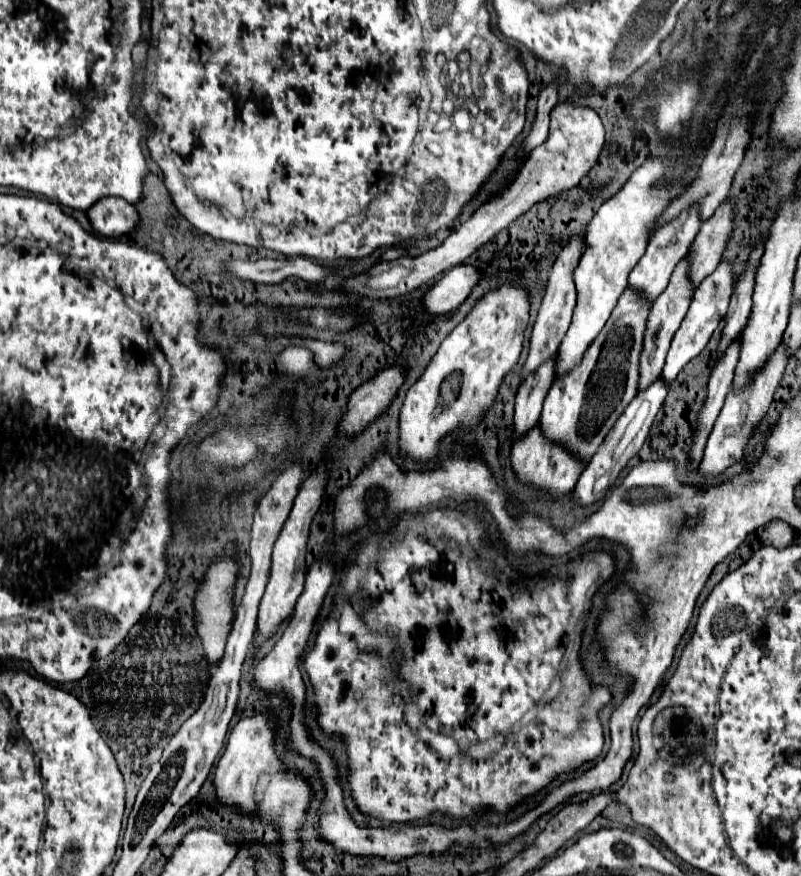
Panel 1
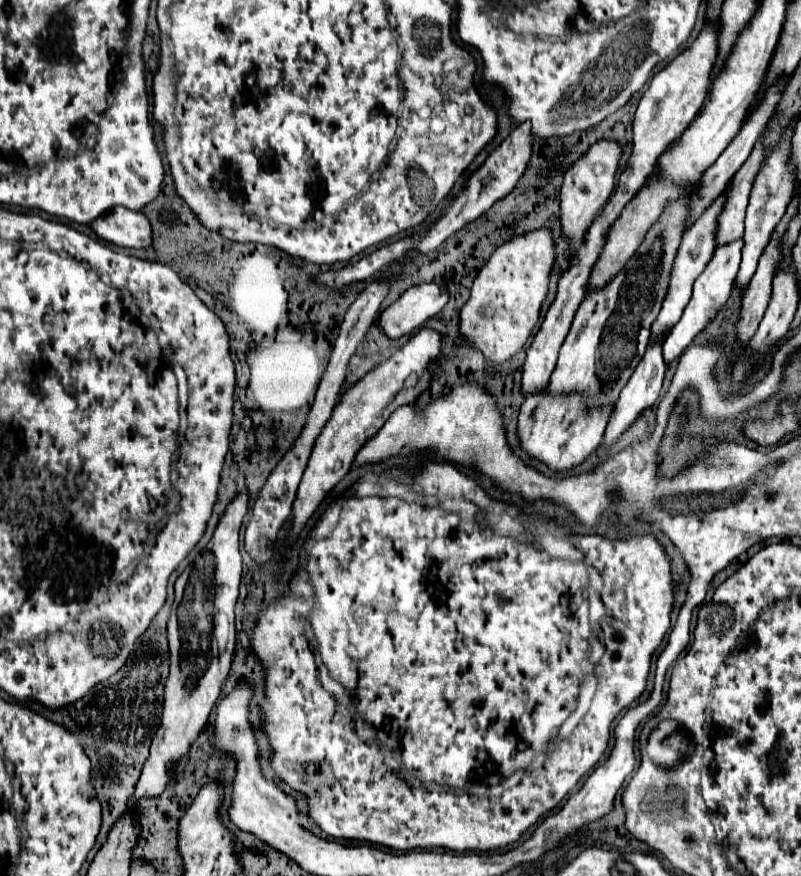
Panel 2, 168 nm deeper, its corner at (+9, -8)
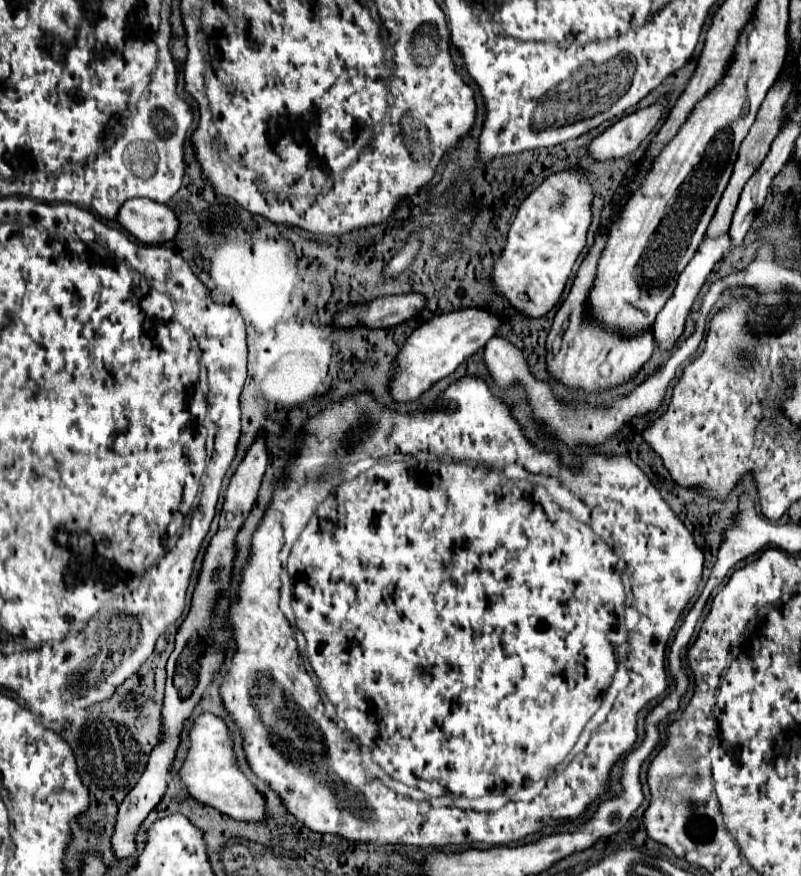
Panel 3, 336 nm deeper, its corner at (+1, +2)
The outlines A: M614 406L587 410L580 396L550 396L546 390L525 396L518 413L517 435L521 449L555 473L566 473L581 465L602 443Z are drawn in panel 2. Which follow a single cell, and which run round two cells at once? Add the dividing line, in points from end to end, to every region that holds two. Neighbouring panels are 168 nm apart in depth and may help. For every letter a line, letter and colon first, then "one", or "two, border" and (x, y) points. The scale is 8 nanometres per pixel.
A: one

